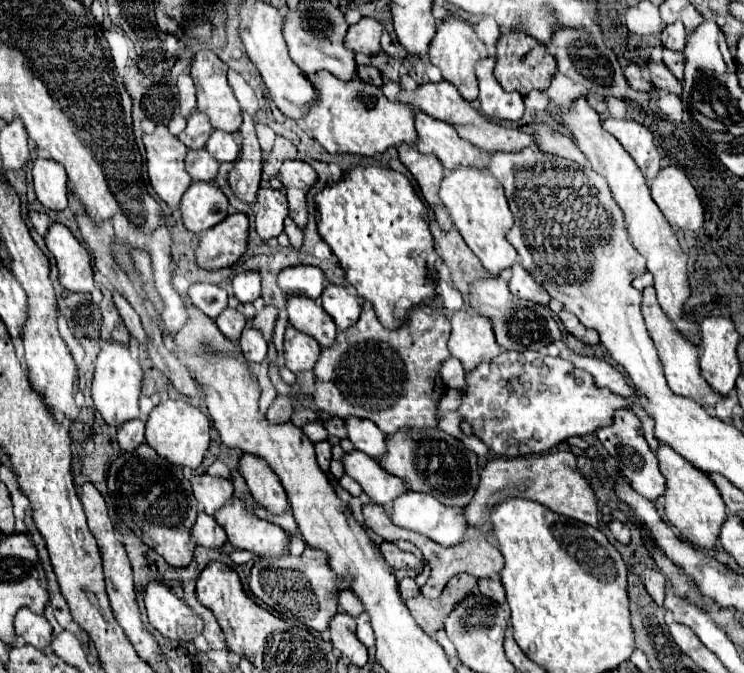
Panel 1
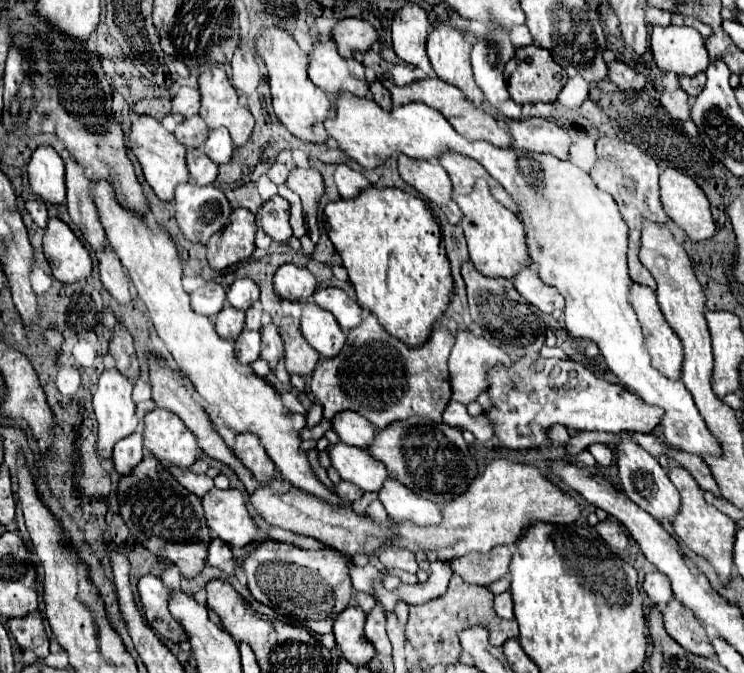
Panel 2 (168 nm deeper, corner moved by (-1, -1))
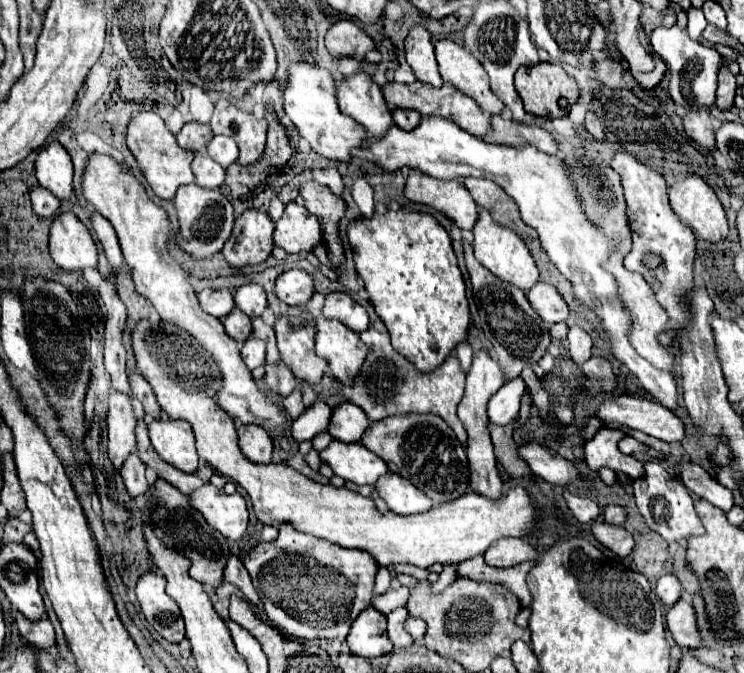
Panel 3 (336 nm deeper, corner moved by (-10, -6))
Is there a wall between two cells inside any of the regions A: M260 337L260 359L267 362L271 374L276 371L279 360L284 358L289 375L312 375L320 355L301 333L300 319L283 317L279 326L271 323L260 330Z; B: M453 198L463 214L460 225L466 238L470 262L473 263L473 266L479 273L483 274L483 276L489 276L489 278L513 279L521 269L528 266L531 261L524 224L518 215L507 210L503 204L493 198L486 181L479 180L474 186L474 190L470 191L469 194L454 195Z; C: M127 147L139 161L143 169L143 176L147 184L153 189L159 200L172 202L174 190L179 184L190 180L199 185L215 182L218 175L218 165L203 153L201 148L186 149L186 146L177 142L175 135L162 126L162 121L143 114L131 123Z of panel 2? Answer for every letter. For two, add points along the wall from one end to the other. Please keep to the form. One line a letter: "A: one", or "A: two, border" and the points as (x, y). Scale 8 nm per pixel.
A: two, border (278, 326), (277, 331), (283, 344), (284, 357)
B: one
C: two, border (186, 149), (185, 162), (191, 179)

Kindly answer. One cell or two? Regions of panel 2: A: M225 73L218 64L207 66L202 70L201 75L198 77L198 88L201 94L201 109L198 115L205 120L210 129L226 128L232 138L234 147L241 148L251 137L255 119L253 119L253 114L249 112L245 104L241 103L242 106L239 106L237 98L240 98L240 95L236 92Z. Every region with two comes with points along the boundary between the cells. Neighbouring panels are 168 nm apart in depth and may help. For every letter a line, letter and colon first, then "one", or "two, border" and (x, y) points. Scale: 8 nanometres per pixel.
A: one

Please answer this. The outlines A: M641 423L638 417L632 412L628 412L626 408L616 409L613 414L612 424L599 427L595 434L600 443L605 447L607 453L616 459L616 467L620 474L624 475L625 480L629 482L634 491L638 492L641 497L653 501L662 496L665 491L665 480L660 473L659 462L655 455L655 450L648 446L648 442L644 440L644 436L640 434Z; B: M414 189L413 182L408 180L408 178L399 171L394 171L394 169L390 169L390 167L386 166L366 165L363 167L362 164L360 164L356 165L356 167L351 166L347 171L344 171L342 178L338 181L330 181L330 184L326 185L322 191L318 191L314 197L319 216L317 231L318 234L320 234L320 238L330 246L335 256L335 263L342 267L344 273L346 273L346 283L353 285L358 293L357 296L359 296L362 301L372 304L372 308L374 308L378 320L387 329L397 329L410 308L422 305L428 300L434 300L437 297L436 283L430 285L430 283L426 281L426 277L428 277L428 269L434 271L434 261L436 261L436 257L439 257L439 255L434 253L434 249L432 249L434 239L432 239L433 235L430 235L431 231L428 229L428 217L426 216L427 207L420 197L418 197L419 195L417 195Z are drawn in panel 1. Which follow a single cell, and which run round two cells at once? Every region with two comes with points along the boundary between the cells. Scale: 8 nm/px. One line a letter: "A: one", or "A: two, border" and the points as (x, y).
A: one
B: one

